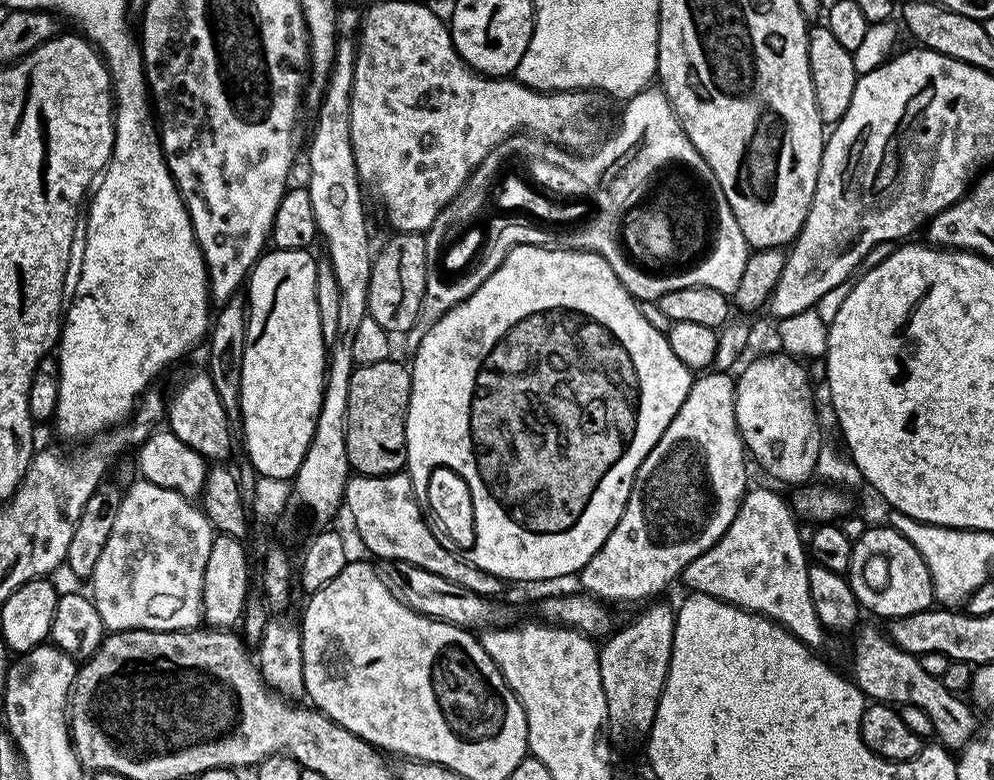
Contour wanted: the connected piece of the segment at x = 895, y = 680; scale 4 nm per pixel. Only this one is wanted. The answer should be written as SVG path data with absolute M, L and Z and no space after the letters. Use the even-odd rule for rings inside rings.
M863 628L859 629L860 637L852 644L850 676L869 701L893 706L918 706L918 710L930 718L935 739L949 750L963 750L970 741L976 739L977 713L967 703L964 705L957 693L946 690L941 677L926 674L920 665L920 657L911 656L899 648L881 629L879 632L876 628Z

